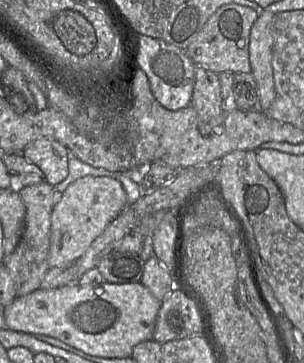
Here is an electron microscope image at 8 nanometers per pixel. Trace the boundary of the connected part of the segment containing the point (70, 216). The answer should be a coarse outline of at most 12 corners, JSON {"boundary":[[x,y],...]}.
{"boundary":[[107,176],[52,209],[48,265],[73,264],[128,204]]}

